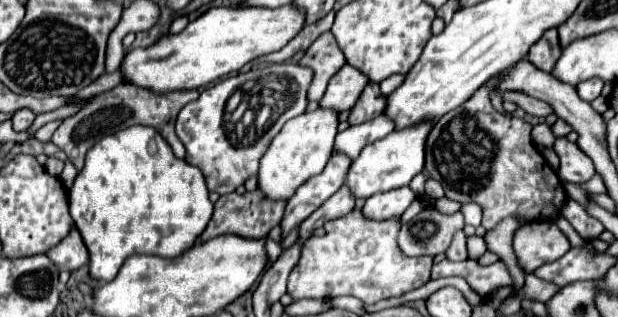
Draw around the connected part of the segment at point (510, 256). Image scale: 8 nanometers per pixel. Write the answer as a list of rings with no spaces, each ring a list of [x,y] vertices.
[[[506,218],[494,230],[490,230],[490,232],[484,234],[486,248],[490,252],[498,254],[500,260],[508,266],[510,276],[514,280],[512,282],[514,290],[522,288],[522,284],[524,284],[524,272],[518,268],[518,262],[516,262],[516,256],[514,256],[514,250],[512,250],[512,234],[514,234],[514,230],[518,226],[520,226],[520,222],[516,218]]]

